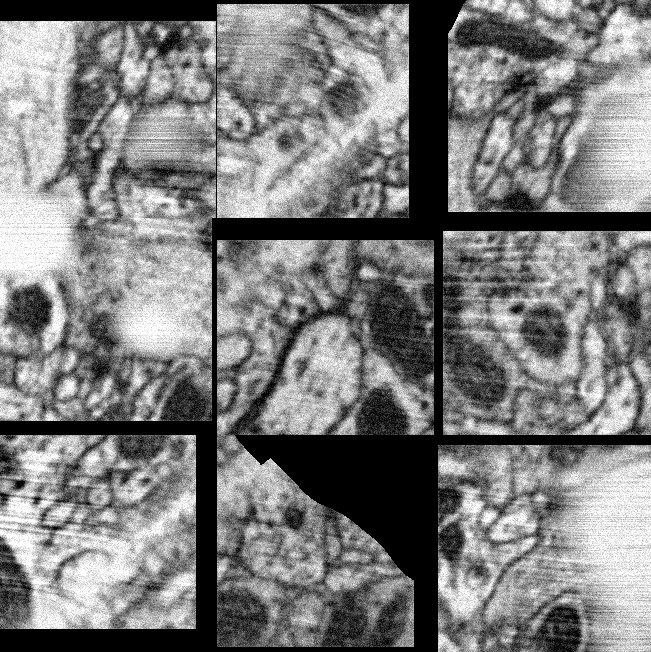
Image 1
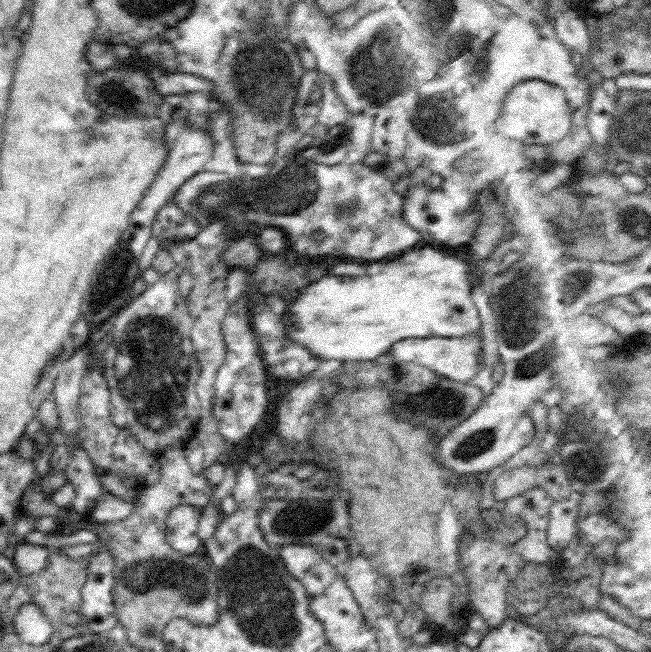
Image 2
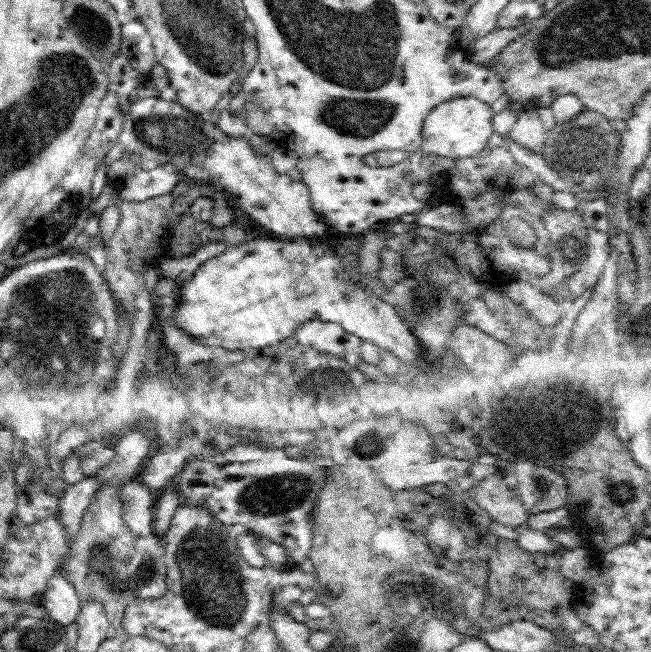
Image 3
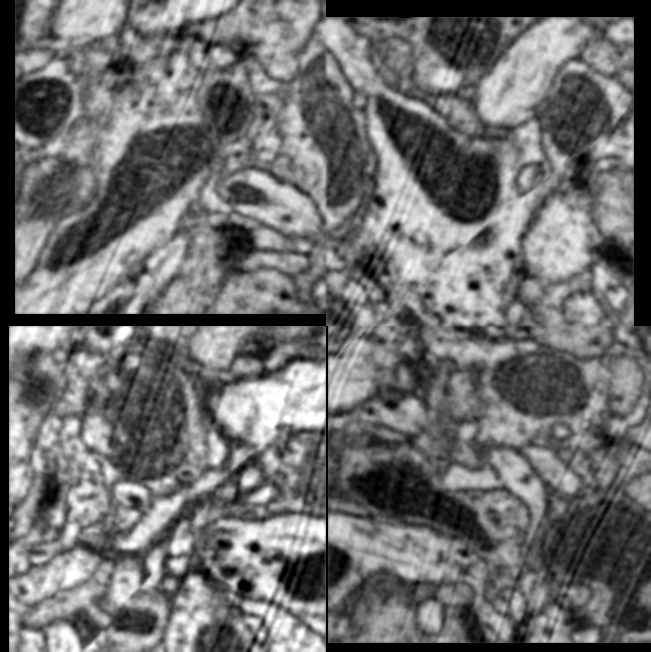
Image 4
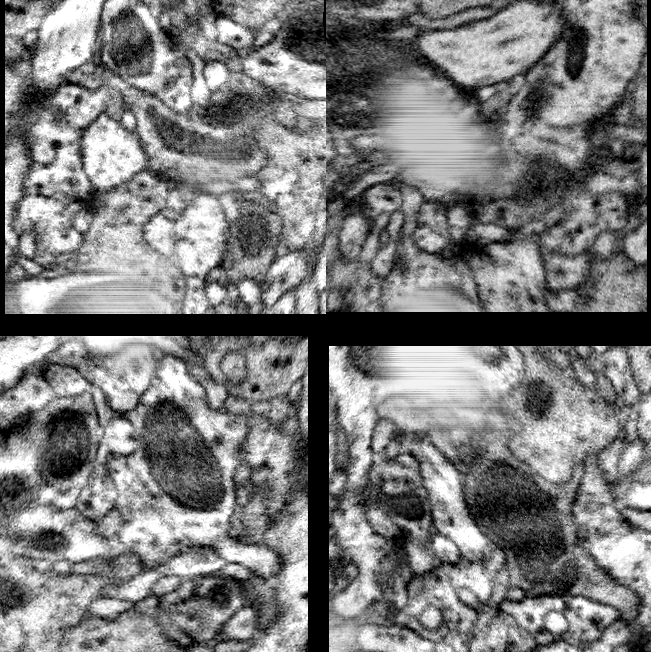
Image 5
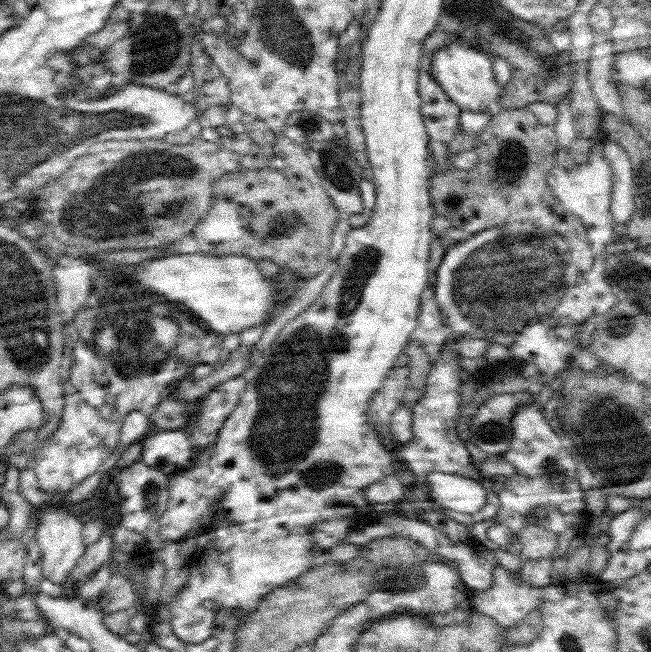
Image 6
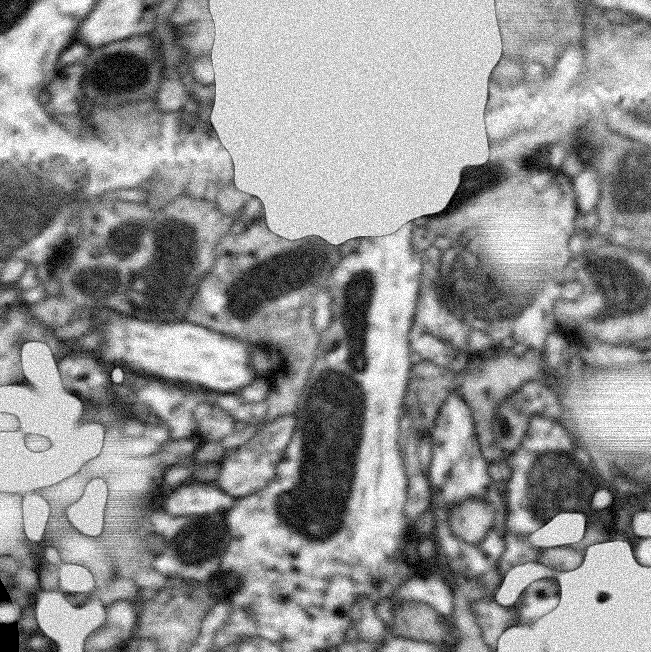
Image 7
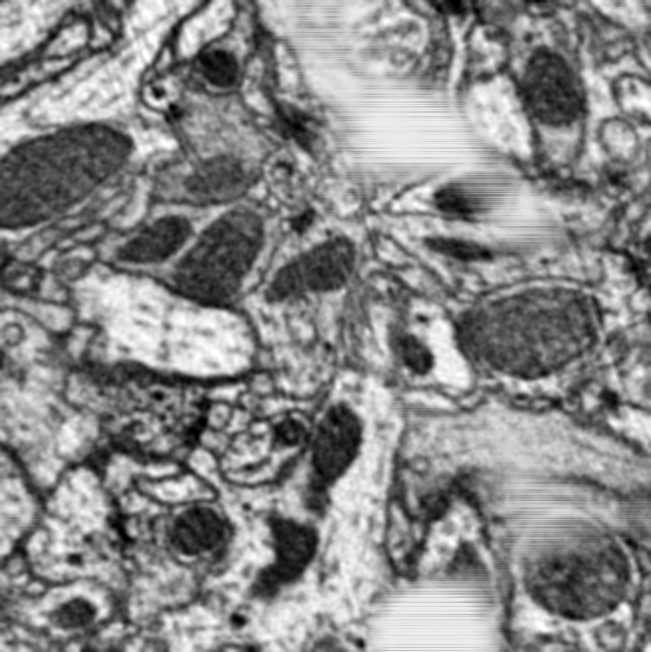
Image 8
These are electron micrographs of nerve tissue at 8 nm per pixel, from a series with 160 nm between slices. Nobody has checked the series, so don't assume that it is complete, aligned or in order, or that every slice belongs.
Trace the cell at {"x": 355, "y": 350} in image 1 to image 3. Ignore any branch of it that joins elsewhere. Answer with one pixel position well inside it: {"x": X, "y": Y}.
{"x": 259, "y": 293}

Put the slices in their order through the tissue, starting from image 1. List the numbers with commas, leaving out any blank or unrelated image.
1, 2, 3, 4, 5, 6, 7, 8

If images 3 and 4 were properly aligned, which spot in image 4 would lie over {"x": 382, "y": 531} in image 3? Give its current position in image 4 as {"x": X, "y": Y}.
{"x": 400, "y": 625}

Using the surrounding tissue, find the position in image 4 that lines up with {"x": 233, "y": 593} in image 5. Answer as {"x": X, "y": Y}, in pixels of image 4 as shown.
{"x": 343, "y": 300}

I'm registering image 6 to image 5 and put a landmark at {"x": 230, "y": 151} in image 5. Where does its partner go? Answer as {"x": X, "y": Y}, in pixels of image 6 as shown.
{"x": 623, "y": 82}

